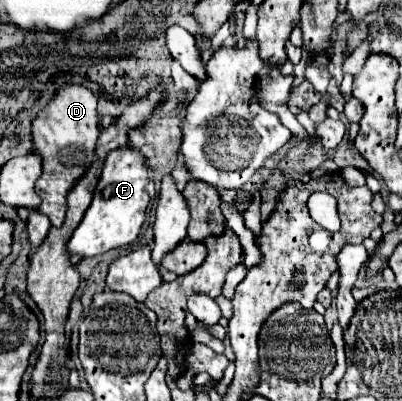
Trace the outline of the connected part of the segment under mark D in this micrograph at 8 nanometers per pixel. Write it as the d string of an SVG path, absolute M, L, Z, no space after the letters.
M75 84L61 86L45 110L33 120L35 152L43 158L43 174L37 180L41 206L37 208L51 220L51 226L61 226L67 212L67 194L79 178L85 176L95 160L95 144L99 138L99 112L97 98L91 90Z

